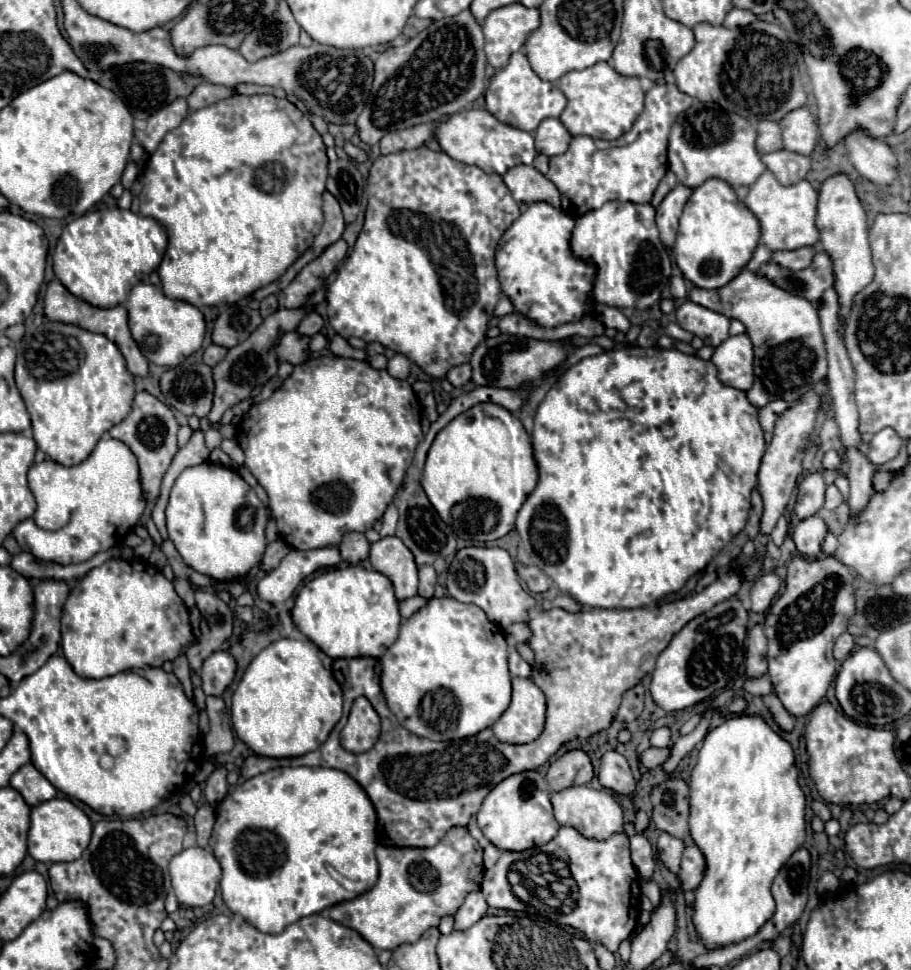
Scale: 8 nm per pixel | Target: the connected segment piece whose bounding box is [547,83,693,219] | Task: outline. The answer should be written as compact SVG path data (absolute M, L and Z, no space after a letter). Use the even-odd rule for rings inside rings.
M655 85L645 93L645 109L637 117L634 130L629 130L615 141L591 139L585 135L573 137L563 155L551 157L547 173L547 179L551 179L561 193L563 211L577 219L613 199L649 203L657 183L667 171L667 141L671 125L679 113L691 107L691 103L693 97L679 91L677 85Z

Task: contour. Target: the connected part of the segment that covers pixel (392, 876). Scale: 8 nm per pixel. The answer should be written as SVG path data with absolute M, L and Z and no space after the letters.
M453 827L451 831L447 831L447 835L443 837L443 841L439 841L439 843L437 843L435 847L431 847L431 849L411 849L411 847L395 849L395 847L377 847L375 853L377 853L377 863L379 863L379 879L377 879L375 887L369 889L367 893L361 893L361 895L355 897L355 899L341 901L341 903L329 907L329 915L331 915L333 921L337 921L337 923L341 923L341 925L345 925L345 927L355 929L355 931L357 931L363 939L367 939L375 949L395 949L395 947L399 947L399 945L403 945L403 943L415 943L429 927L435 927L435 925L441 921L441 917L453 915L453 913L463 905L463 899L465 899L471 891L477 891L477 889L479 889L479 885L481 885L481 881L483 881L483 873L485 873L485 869L483 869L483 851L481 851L479 843L467 833L465 827Z

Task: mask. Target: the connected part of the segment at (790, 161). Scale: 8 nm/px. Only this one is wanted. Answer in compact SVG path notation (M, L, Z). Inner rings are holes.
M787 149L761 155L761 159L767 165L767 169L783 185L791 185L791 183L797 183L799 179L805 179L807 173L809 173L809 167L811 167L809 157L793 153L793 151L787 151Z

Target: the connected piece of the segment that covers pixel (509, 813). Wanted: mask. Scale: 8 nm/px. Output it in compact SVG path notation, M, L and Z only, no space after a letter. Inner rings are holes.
M533 769L503 779L485 797L477 813L477 825L483 835L503 851L525 851L549 843L557 835L559 823L553 817L553 805L545 777Z

